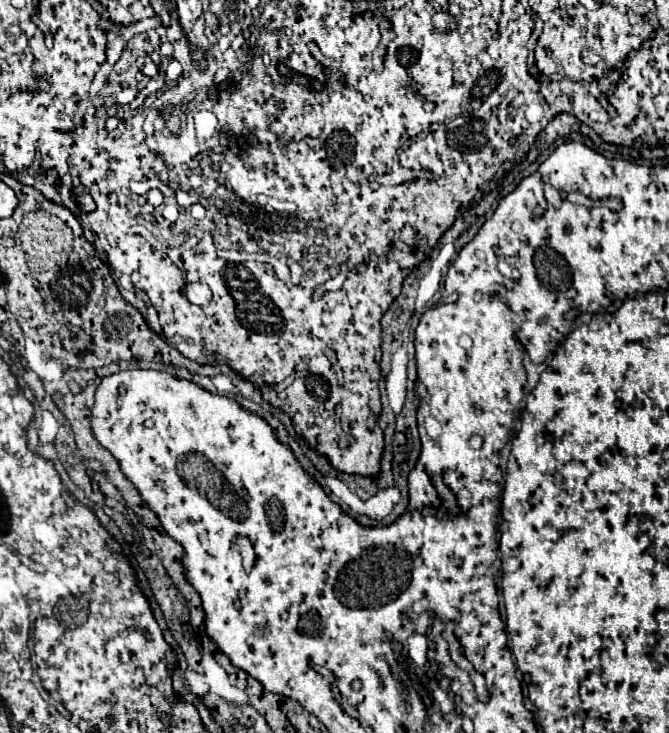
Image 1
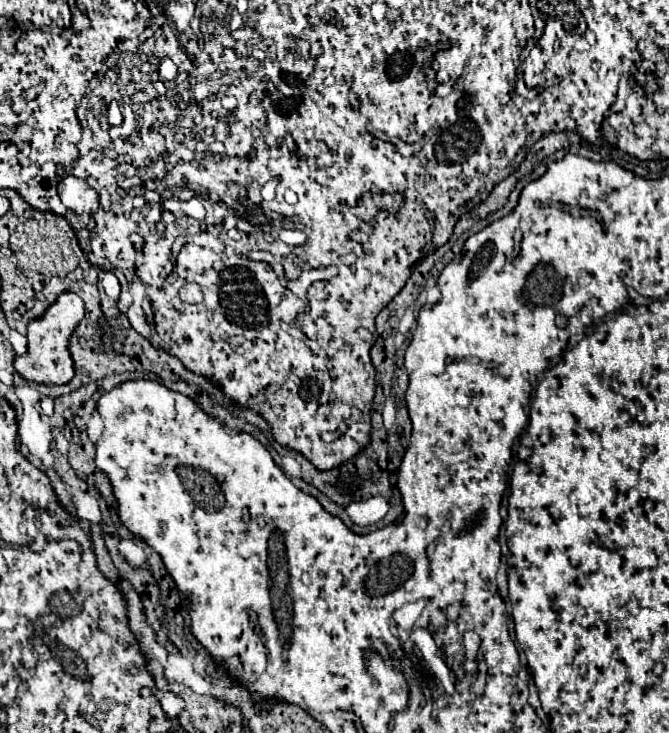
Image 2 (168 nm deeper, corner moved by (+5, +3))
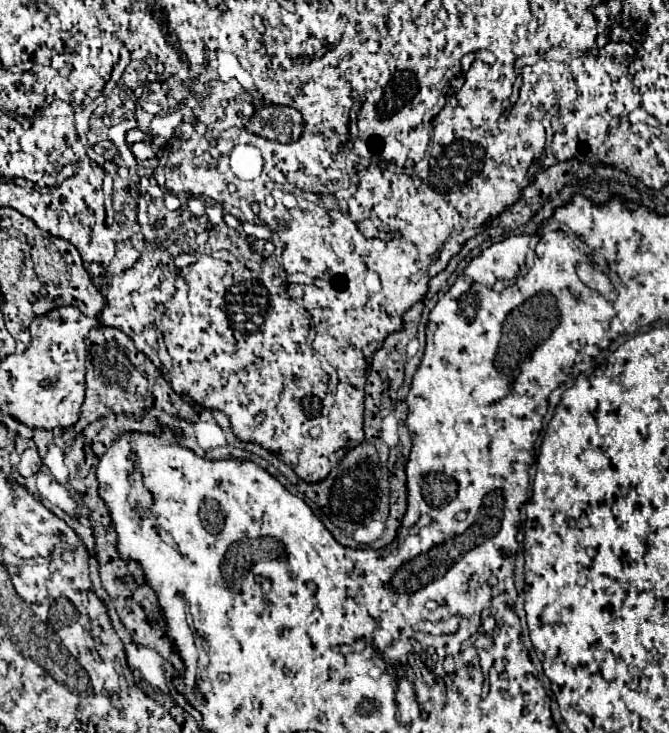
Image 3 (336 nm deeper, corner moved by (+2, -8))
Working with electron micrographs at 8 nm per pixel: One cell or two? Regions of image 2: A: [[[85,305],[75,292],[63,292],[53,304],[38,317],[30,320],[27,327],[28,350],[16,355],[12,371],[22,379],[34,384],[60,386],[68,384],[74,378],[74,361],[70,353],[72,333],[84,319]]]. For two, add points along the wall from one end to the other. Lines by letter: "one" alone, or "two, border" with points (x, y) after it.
A: one

